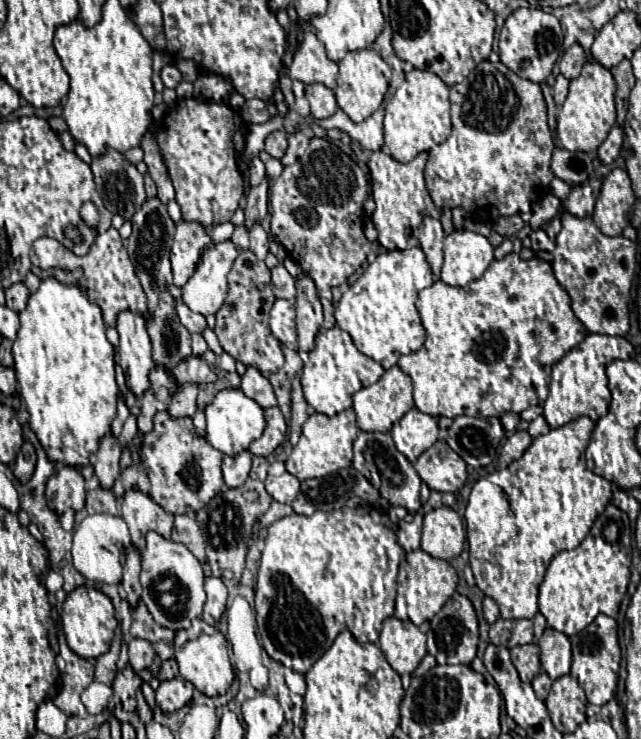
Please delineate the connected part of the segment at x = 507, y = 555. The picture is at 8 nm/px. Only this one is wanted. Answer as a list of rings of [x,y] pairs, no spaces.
[[[581,417],[563,427],[551,429],[547,435],[533,439],[531,447],[523,453],[521,459],[479,479],[471,489],[465,511],[469,565],[473,569],[475,583],[483,591],[483,595],[499,603],[503,619],[535,617],[535,613],[539,611],[537,591],[549,561],[559,551],[578,547],[589,533],[595,515],[599,515],[611,499],[611,483],[587,471],[585,467],[585,449],[591,439],[593,427],[595,423],[589,417]]]

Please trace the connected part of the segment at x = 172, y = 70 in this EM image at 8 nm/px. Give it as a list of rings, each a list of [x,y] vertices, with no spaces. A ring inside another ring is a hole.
[[[167,65],[161,69],[161,79],[165,87],[177,87],[181,83],[181,71],[175,65]]]

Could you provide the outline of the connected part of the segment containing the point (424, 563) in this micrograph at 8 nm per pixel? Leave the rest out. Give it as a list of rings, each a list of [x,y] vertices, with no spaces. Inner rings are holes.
[[[421,549],[409,551],[399,567],[394,616],[402,621],[409,619],[415,625],[421,625],[423,621],[433,619],[433,615],[455,593],[455,587],[457,587],[457,571],[449,561],[431,557]]]

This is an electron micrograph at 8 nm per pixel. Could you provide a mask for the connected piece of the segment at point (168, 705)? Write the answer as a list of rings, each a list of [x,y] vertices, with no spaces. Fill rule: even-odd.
[[[171,679],[163,681],[155,695],[157,695],[157,705],[161,707],[163,713],[175,713],[191,701],[191,693],[193,693],[191,683],[185,683],[181,679]]]

